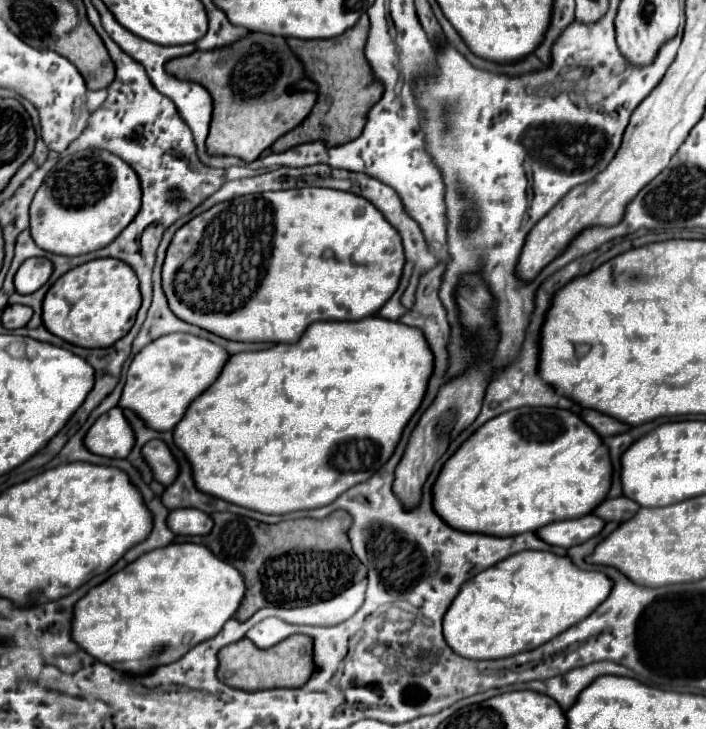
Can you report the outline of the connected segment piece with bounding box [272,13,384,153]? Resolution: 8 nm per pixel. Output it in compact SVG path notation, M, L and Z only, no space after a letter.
M364 13L358 19L358 23L340 37L322 39L322 41L304 41L304 39L288 37L288 45L302 59L308 79L318 85L318 101L312 113L296 129L282 135L272 145L274 153L288 151L290 147L316 139L324 139L328 145L342 145L346 141L356 139L362 133L370 107L378 103L384 93L382 83L374 77L364 55L368 29L370 29L370 21L368 15Z

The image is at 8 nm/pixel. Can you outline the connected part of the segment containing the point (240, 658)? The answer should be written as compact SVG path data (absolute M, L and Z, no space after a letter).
M290 635L270 649L258 649L250 639L240 639L238 643L228 645L218 653L218 679L228 687L244 691L302 687L310 679L312 671L312 639L308 635Z

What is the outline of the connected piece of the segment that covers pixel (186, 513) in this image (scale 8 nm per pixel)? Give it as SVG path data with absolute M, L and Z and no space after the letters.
M196 509L170 511L166 523L174 535L208 535L212 531L212 519Z

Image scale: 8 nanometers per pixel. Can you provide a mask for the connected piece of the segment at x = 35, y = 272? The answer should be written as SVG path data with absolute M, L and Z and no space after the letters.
M48 259L24 261L14 277L16 293L30 295L30 293L38 291L50 279L50 275L52 275L52 263L48 263Z

